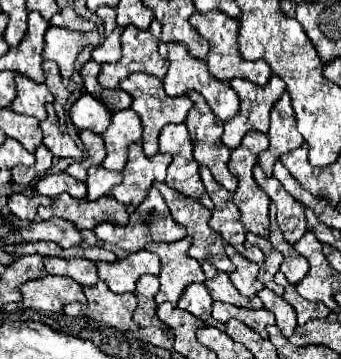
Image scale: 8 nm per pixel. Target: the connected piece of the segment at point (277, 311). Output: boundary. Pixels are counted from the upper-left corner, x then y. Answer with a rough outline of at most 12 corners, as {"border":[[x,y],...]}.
{"border":[[269,288],[257,292],[267,310],[277,318],[283,336],[297,326],[295,310]]}

